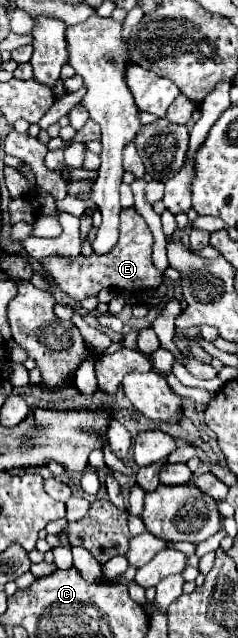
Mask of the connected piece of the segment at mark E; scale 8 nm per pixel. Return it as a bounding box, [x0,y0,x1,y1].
[41,207,163,301]

